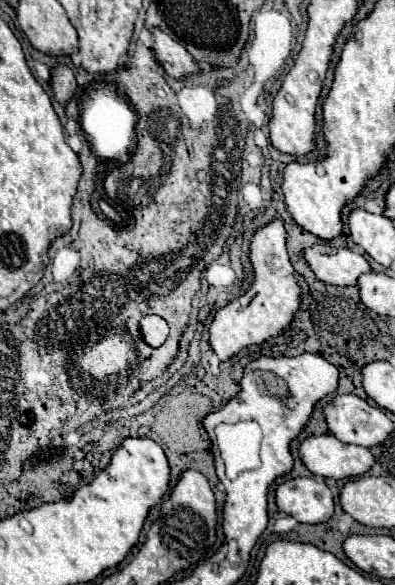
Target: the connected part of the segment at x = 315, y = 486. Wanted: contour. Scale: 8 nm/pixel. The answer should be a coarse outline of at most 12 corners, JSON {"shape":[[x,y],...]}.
{"shape":[[291,478],[277,486],[279,510],[297,522],[333,516],[323,480]]}

